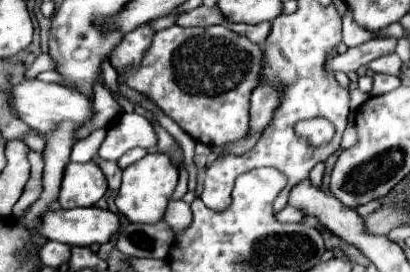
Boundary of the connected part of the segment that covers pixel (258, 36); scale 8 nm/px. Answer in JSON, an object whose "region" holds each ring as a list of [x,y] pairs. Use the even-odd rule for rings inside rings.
{"region":[[[234,23],[234,25],[228,25],[232,31],[240,33],[240,35],[246,35],[250,41],[254,43],[262,43],[266,41],[266,37],[270,35],[270,23],[258,23],[258,25],[246,25],[246,23]]]}

